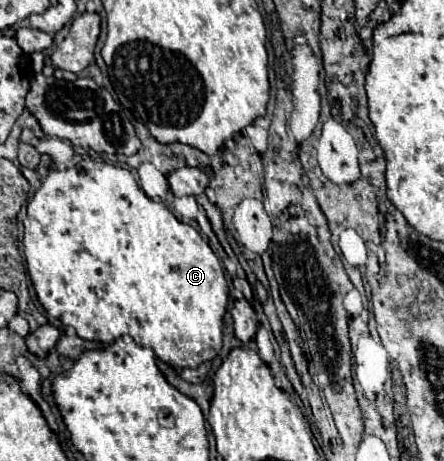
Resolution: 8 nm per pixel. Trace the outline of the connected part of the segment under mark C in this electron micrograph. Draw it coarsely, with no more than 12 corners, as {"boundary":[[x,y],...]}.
{"boundary":[[84,158],[28,203],[40,305],[172,367],[222,349],[200,233]]}

